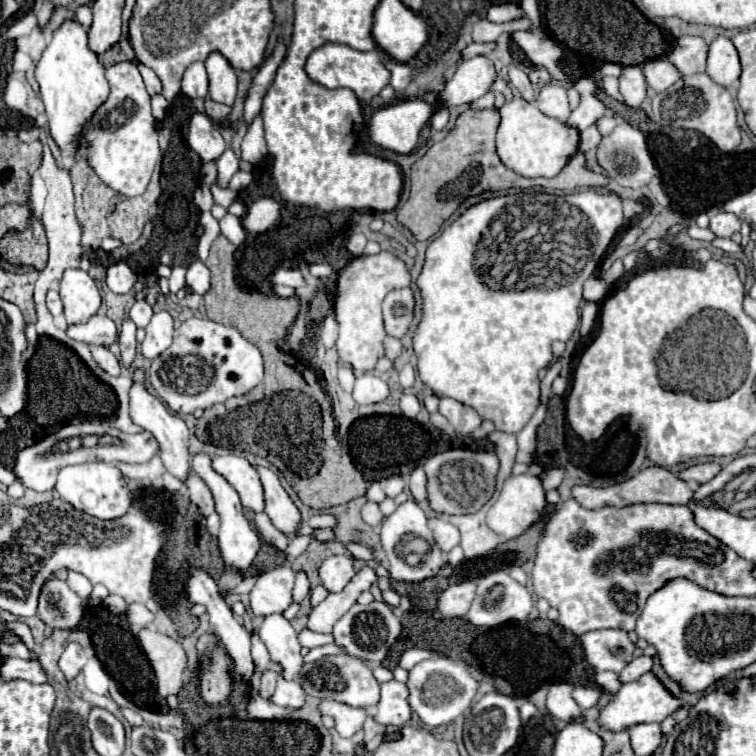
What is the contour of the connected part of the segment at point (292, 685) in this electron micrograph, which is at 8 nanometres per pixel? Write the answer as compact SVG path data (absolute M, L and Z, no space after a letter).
M278 676L276 680L276 692L272 696L272 702L278 706L286 706L286 708L300 708L304 704L304 690L298 682L294 680L284 680L282 676Z

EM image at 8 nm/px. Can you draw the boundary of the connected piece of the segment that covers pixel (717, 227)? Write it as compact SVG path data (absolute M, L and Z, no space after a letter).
M718 212L710 218L710 230L718 238L730 238L734 232L740 230L740 218L732 212Z

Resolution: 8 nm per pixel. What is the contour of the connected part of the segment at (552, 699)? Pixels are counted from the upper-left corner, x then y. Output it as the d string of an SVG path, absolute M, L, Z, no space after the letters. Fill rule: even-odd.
M564 684L554 686L548 692L548 712L554 718L558 718L558 720L562 720L566 724L570 724L572 720L576 720L576 716L580 714L580 706L574 702L574 698L572 698L570 692L572 690L568 686L564 686Z

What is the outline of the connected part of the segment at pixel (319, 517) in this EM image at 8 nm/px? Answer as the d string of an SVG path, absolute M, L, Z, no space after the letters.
M316 514L316 516L312 516L310 520L308 520L308 524L312 526L312 528L332 528L334 524L336 524L336 518L334 516L330 516L330 514Z

